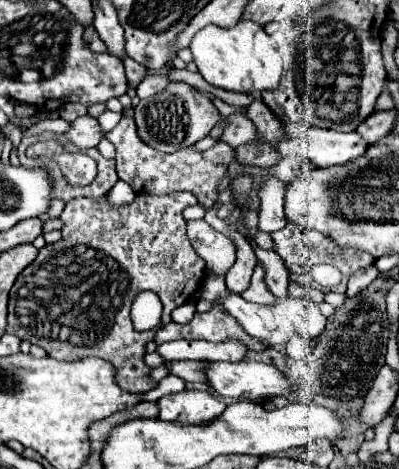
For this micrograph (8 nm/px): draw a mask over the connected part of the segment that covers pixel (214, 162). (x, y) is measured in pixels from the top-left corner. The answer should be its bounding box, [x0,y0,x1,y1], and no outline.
[106,118,236,210]

